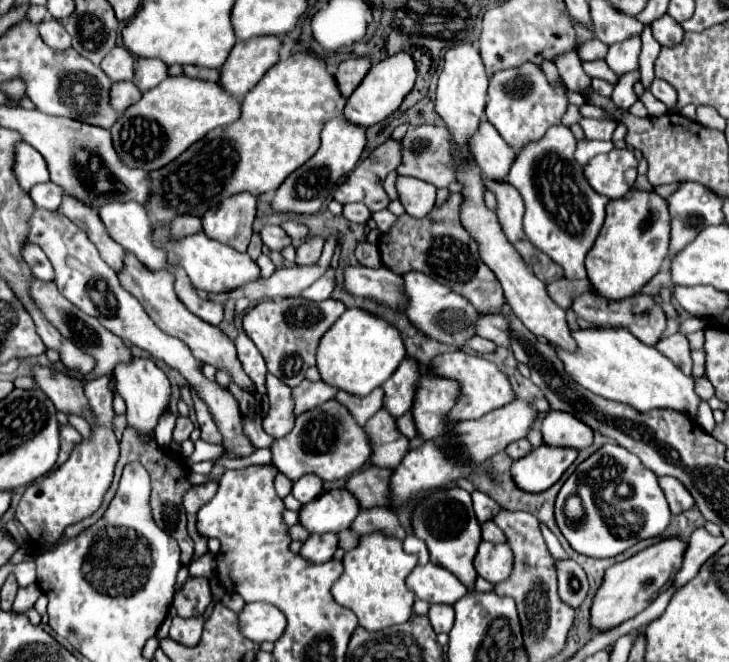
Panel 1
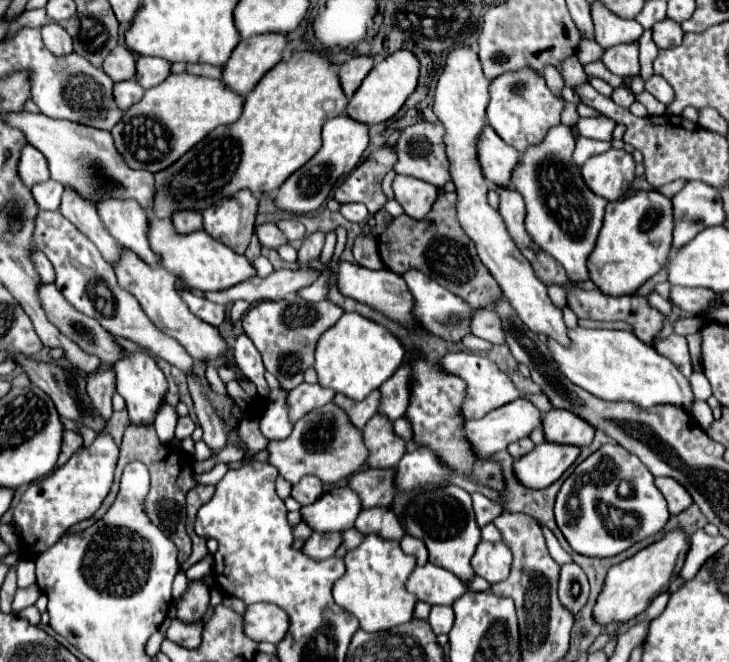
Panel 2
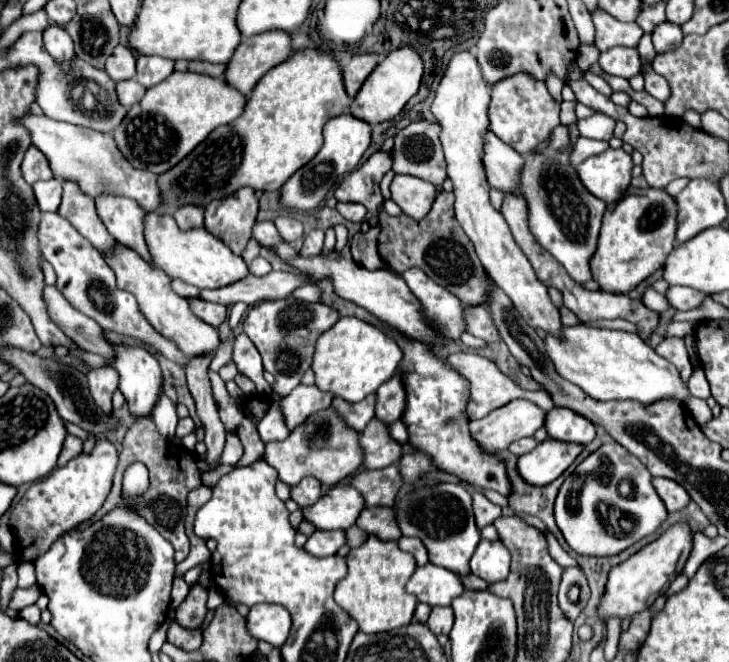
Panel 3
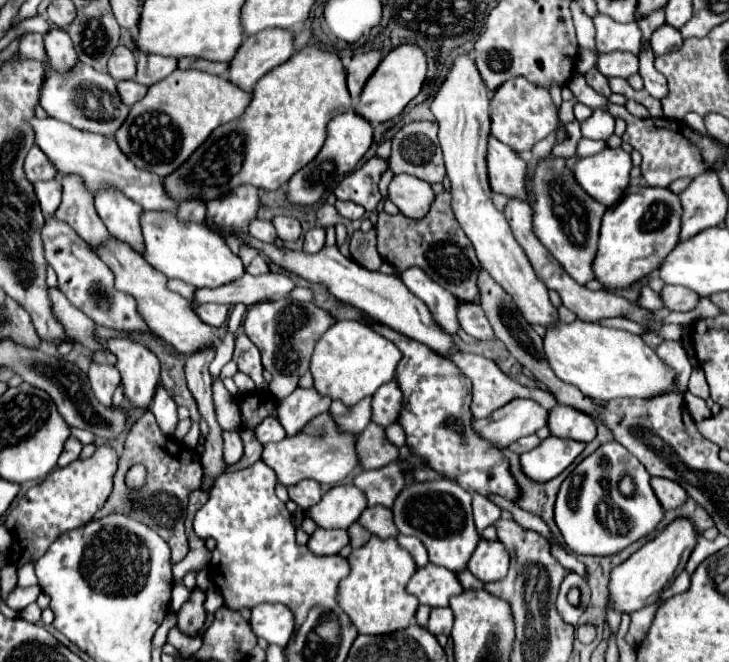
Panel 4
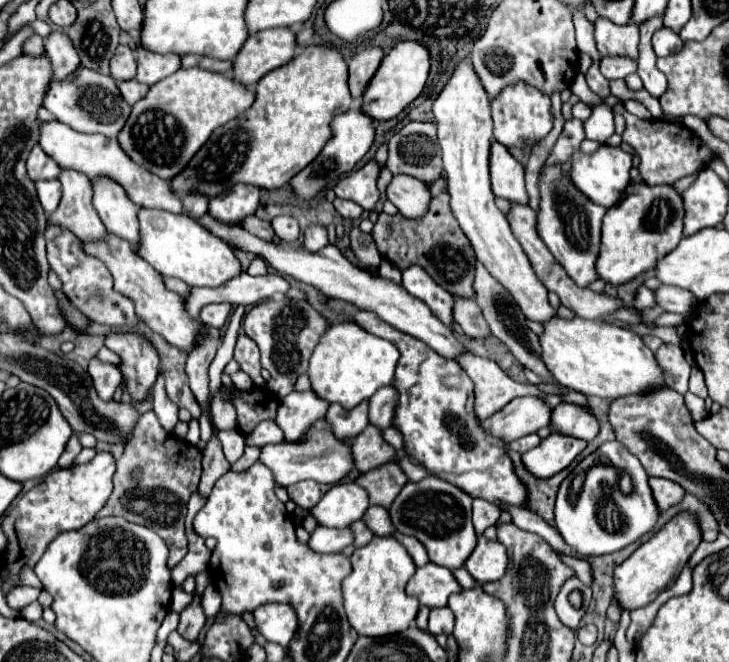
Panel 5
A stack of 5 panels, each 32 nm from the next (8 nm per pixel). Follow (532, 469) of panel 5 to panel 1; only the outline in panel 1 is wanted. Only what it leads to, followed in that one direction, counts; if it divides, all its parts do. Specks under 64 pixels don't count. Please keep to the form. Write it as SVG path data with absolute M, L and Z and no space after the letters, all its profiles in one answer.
M546 444L532 450L528 456L512 462L510 474L514 484L528 494L544 492L554 482L560 480L560 476L566 472L566 468L576 460L576 450L566 448L548 448Z

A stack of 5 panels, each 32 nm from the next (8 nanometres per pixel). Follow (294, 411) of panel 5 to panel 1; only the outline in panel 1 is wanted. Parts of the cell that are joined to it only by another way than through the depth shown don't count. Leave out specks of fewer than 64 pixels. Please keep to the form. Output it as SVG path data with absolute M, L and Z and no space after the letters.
M302 380L296 388L294 388L294 402L296 402L296 414L302 414L330 398L334 398L338 392L338 388L326 384L324 380L318 382L310 382L310 380Z

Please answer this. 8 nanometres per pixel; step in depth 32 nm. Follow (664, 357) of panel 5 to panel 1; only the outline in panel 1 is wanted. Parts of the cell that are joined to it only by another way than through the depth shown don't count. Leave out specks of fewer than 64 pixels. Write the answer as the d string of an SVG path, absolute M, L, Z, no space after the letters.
M672 334L668 338L662 338L656 348L666 356L670 358L684 374L690 374L692 370L692 358L690 358L690 346L688 346L688 340L684 334Z

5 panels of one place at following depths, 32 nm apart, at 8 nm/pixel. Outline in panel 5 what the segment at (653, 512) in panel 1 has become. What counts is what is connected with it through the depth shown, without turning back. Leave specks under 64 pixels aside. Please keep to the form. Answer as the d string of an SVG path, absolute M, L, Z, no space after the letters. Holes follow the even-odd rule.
M616 440L602 444L596 452L586 456L562 482L556 498L556 528L568 546L584 556L612 554L640 536L648 534L660 518L660 508L648 486L648 474L640 460L620 446ZM622 474L630 474L634 490L624 496L618 490Z

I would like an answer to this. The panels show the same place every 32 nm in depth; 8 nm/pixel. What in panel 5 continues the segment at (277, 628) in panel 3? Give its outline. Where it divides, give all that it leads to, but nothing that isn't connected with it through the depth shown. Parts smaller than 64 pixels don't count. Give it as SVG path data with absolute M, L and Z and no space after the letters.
M262 604L254 612L254 622L258 632L280 646L288 646L296 632L296 612L286 604Z

